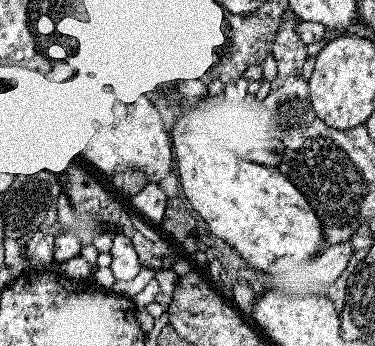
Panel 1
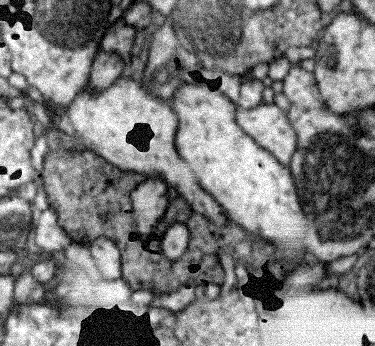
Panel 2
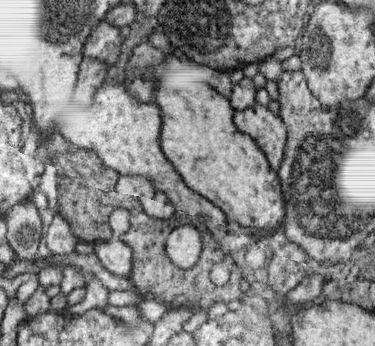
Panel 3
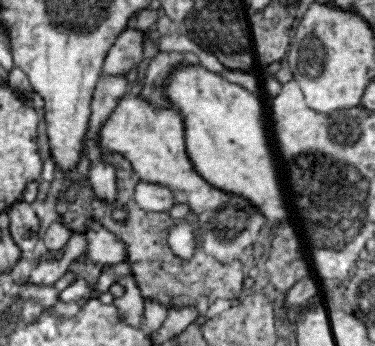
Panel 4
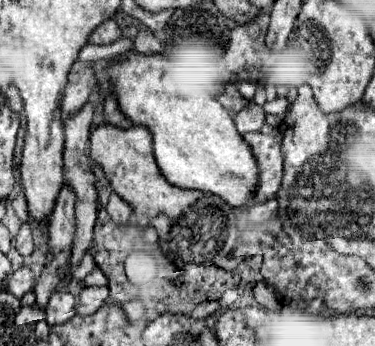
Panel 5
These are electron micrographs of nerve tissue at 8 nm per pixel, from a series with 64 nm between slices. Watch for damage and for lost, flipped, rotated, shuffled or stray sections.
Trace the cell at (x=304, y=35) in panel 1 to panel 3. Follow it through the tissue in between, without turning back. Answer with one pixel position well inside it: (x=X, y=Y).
(x=212, y=32)

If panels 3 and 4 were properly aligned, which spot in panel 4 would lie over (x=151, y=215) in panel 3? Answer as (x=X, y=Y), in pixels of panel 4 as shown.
(x=150, y=208)

